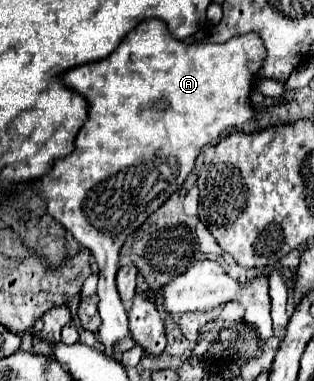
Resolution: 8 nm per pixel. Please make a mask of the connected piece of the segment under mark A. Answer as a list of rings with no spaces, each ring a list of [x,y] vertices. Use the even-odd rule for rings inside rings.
[[[148,19],[140,23],[104,61],[80,65],[62,77],[66,87],[88,99],[88,119],[76,137],[74,153],[56,161],[48,175],[34,181],[34,187],[38,187],[38,195],[48,203],[48,213],[62,223],[82,247],[92,251],[92,257],[96,257],[98,311],[102,317],[98,337],[106,345],[106,357],[120,359],[114,351],[114,343],[128,335],[128,315],[114,281],[118,271],[118,251],[124,239],[134,233],[174,191],[178,191],[194,169],[194,161],[204,145],[216,141],[224,129],[240,127],[252,117],[254,109],[250,95],[256,87],[264,59],[266,49],[256,33],[232,37],[222,45],[186,45],[168,33],[164,21]]]

